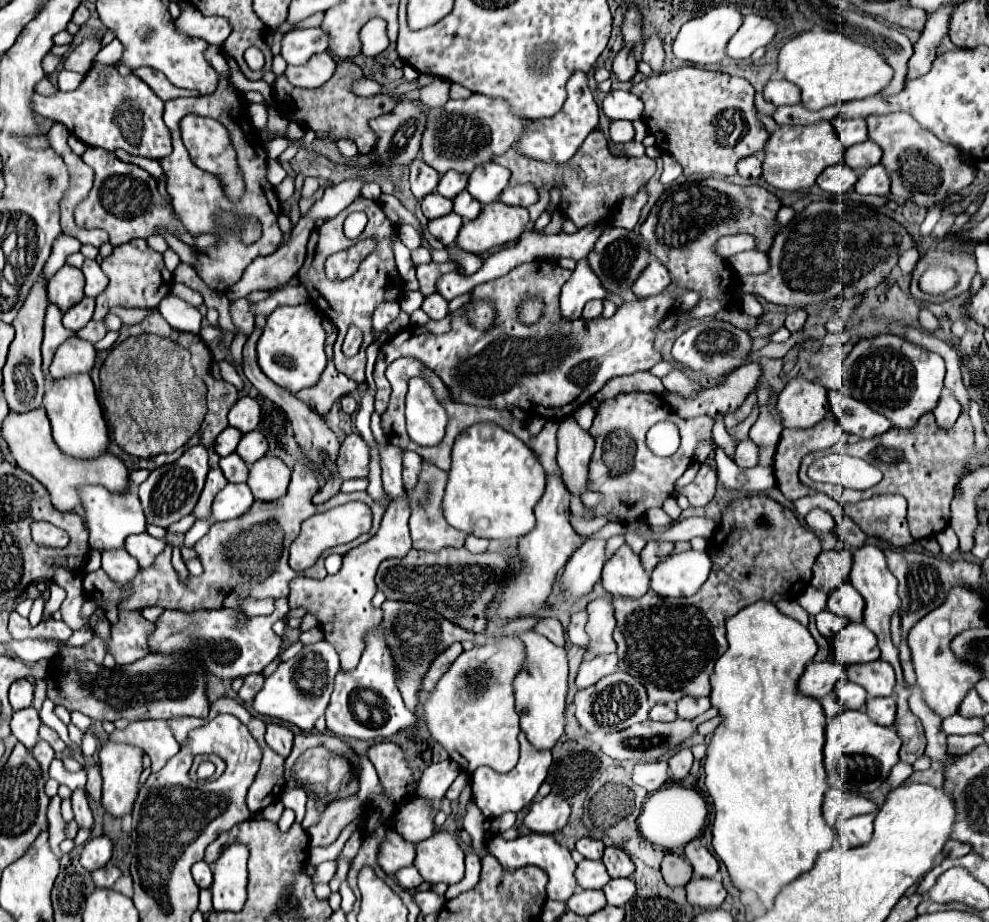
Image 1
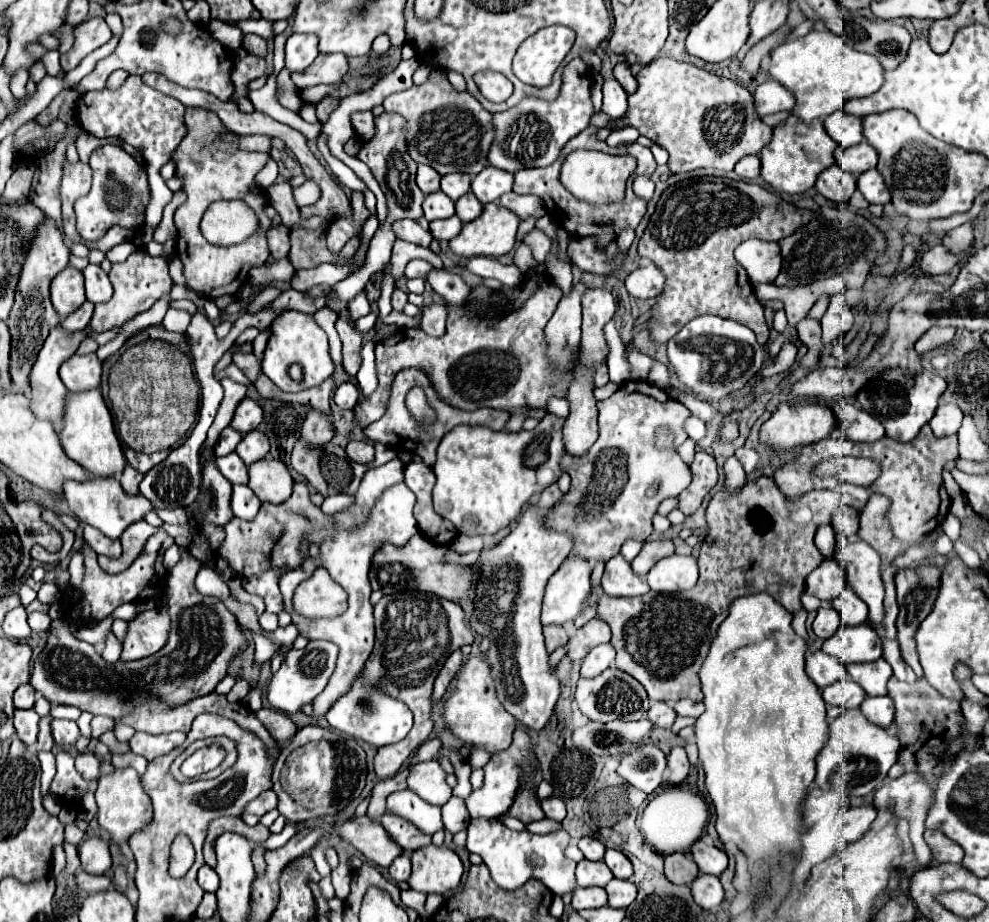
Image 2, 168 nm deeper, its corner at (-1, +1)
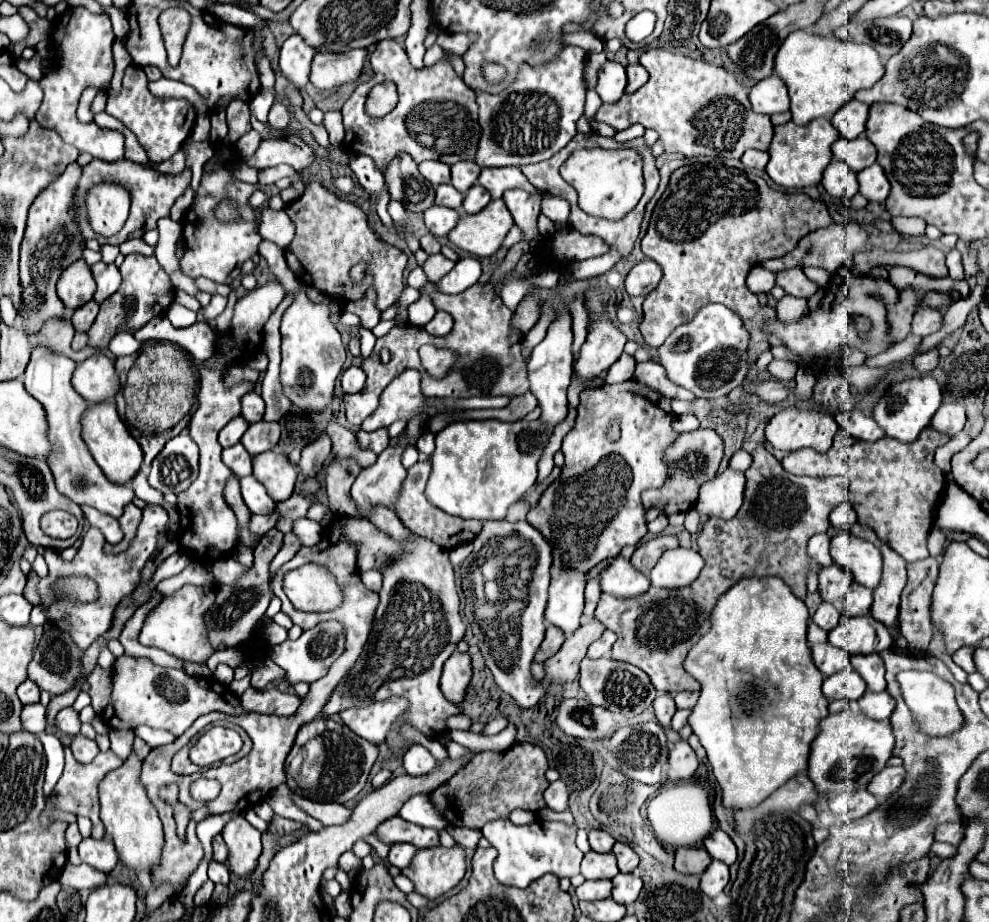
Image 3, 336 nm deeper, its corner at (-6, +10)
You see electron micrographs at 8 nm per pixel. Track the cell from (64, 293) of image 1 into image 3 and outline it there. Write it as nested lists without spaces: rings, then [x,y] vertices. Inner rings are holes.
[[[82,258],[70,264],[58,280],[58,296],[68,310],[80,308],[88,300],[92,300],[94,292],[96,292],[96,282],[92,270]]]

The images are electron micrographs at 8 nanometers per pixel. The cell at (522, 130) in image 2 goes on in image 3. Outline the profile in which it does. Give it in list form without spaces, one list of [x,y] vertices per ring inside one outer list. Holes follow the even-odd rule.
[[[568,46],[542,66],[534,68],[522,62],[516,80],[500,94],[474,90],[478,124],[482,128],[476,152],[476,164],[480,168],[536,164],[552,158],[574,138],[576,120],[584,114],[584,58],[586,52],[582,48]]]

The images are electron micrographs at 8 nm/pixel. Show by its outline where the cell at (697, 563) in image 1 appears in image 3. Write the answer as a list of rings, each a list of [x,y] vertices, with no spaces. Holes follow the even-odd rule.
[[[676,548],[664,552],[648,576],[656,588],[684,588],[698,578],[702,566],[704,560],[696,550]]]

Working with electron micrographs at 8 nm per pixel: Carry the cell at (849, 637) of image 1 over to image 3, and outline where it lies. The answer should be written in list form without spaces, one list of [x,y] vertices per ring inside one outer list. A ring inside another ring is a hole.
[[[870,614],[858,618],[846,618],[834,630],[828,632],[828,642],[852,654],[882,652],[892,646],[890,630],[874,620]]]

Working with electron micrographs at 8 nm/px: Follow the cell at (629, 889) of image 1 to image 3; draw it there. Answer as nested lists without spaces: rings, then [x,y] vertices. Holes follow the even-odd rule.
[[[634,872],[616,874],[612,878],[612,884],[614,884],[612,900],[618,902],[618,904],[624,904],[624,906],[632,904],[638,898],[640,890],[642,890],[642,878],[638,874],[634,874]]]

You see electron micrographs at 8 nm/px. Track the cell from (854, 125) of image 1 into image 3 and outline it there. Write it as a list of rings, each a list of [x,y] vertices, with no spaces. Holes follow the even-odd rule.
[[[850,100],[832,116],[832,126],[840,132],[842,138],[852,140],[864,132],[866,120],[868,120],[868,106],[860,100]]]

